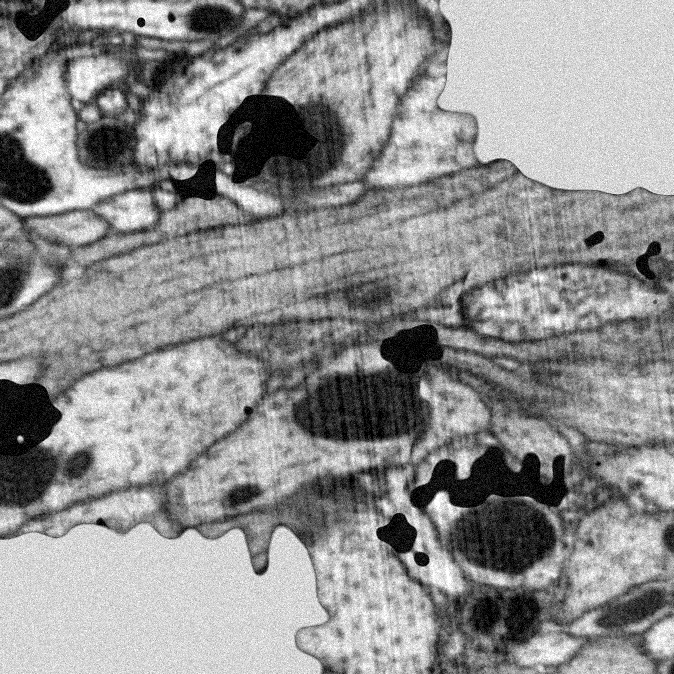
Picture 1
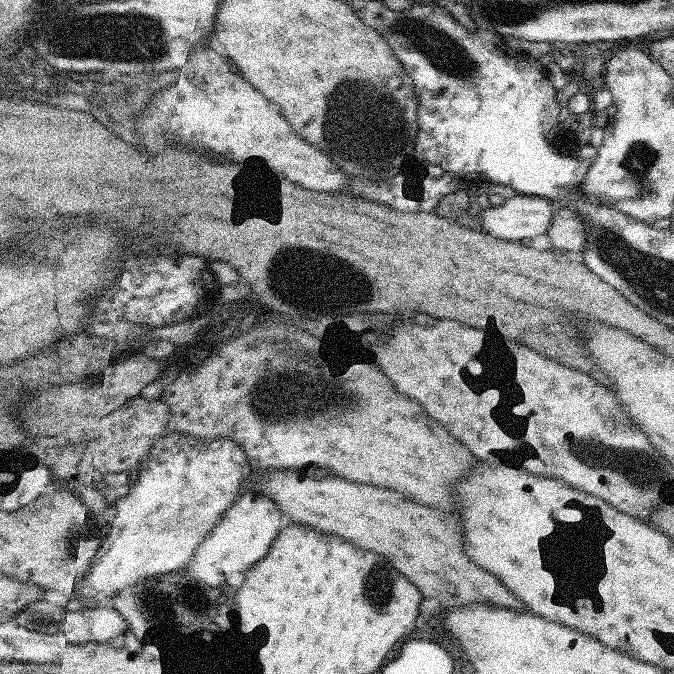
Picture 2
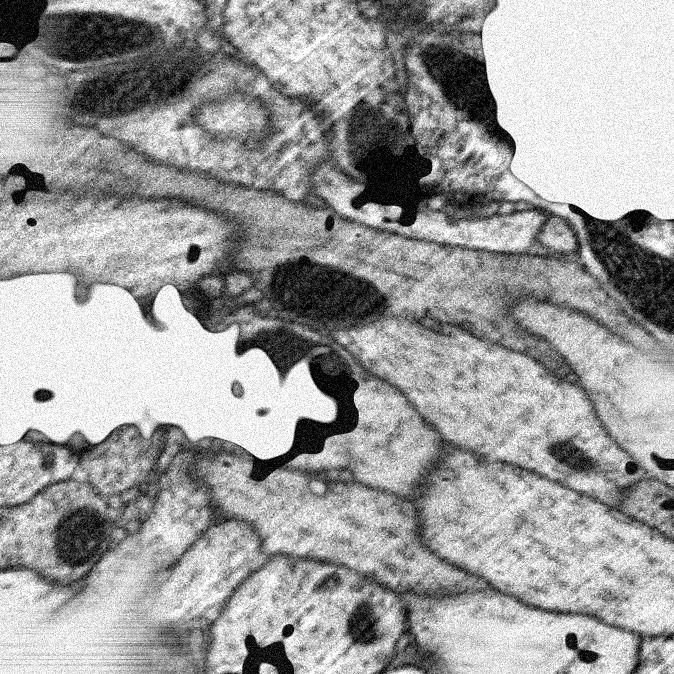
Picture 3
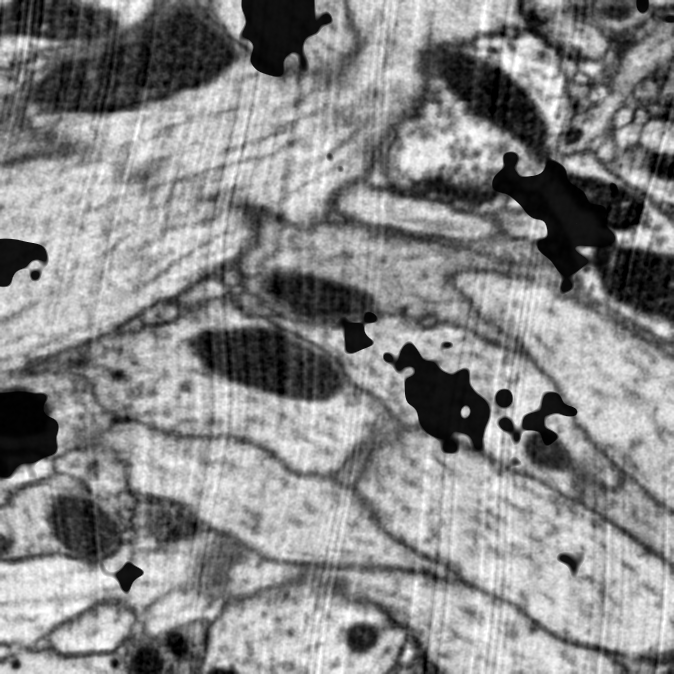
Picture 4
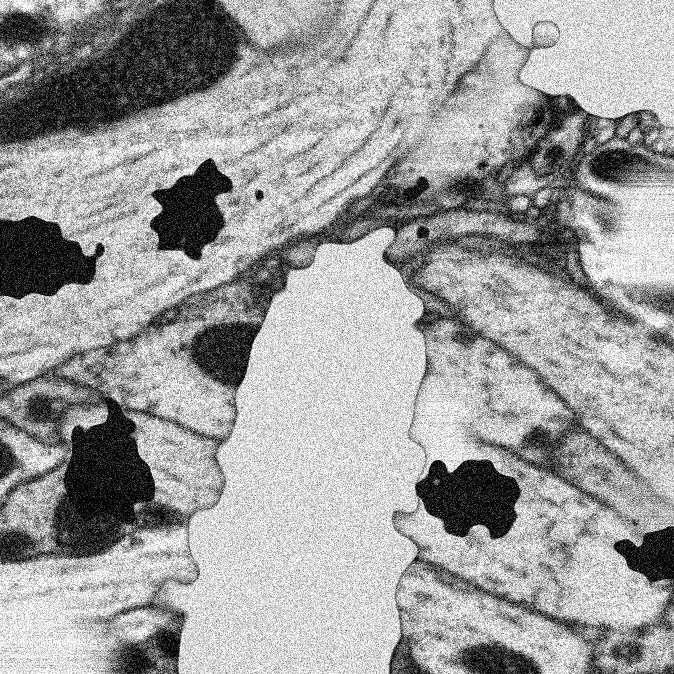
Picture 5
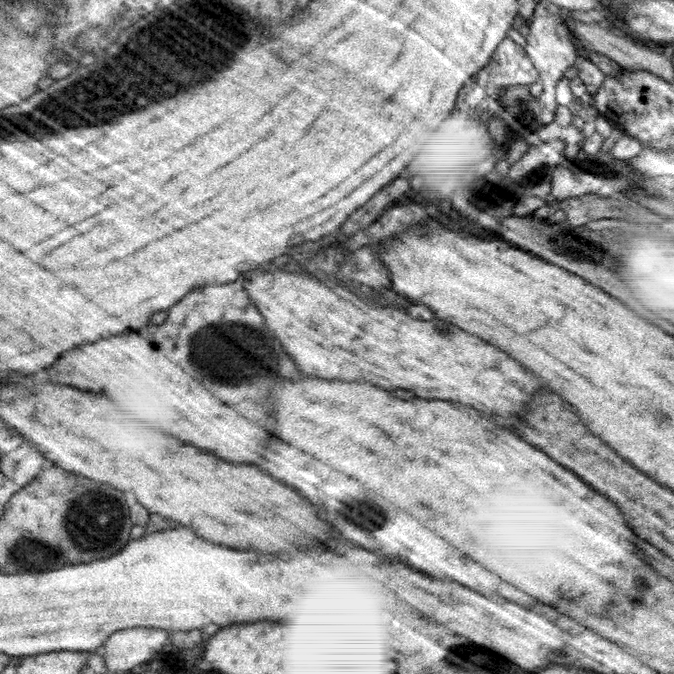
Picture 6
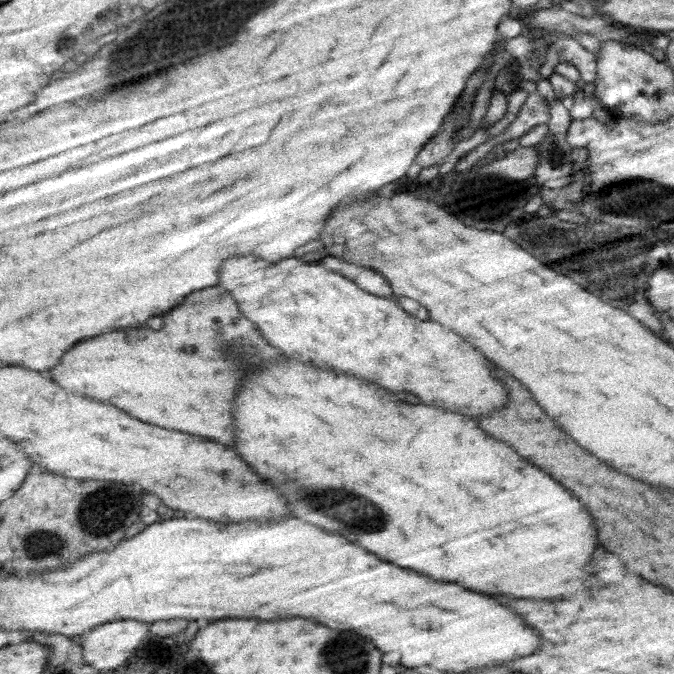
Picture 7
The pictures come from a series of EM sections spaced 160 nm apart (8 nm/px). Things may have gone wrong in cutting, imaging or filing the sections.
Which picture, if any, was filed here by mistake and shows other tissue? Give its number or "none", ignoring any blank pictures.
none

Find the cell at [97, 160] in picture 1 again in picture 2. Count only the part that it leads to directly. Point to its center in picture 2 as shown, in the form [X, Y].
[576, 132]

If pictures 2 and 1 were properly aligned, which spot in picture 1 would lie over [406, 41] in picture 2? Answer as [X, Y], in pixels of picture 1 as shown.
[271, 51]

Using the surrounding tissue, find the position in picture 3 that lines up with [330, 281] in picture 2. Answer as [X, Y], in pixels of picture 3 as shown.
[336, 297]

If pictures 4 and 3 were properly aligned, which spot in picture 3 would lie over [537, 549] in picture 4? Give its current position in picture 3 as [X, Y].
[532, 532]

